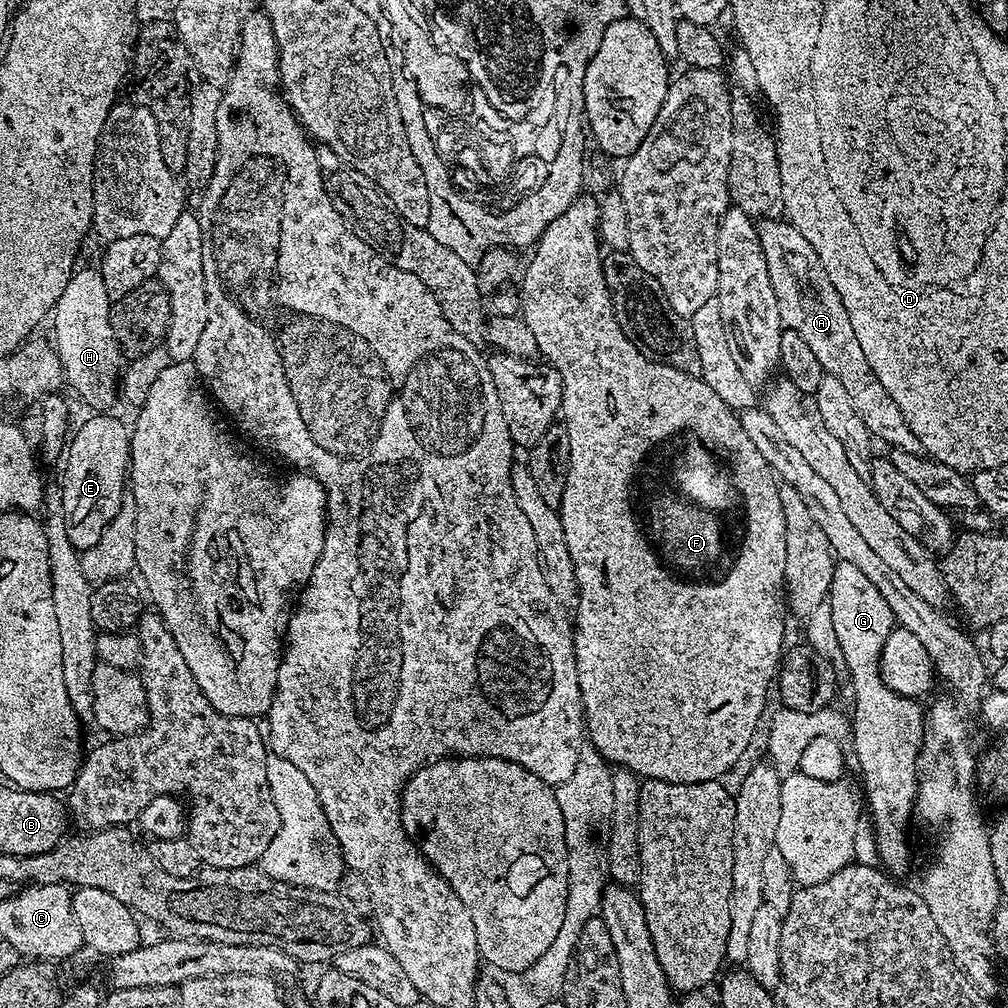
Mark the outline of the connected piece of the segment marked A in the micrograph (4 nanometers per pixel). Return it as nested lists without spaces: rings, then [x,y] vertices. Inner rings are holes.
[[[780,218],[761,219],[756,230],[783,327],[794,330],[794,334],[799,334],[810,345],[810,351],[822,362],[826,376],[842,382],[851,405],[858,410],[858,418],[866,422],[866,430],[873,438],[889,444],[892,450],[919,453],[918,438],[910,430],[906,418],[902,418],[902,410],[898,410],[894,398],[886,394],[886,386],[882,386],[874,370],[870,370],[870,362],[866,362],[866,354],[862,354],[862,346],[858,346],[854,326],[850,326],[850,314],[846,314],[846,306],[842,306],[838,290],[834,290],[830,278],[826,278],[826,270],[822,270],[822,262],[818,262],[818,254],[814,254],[810,242],[802,238],[793,224]]]

